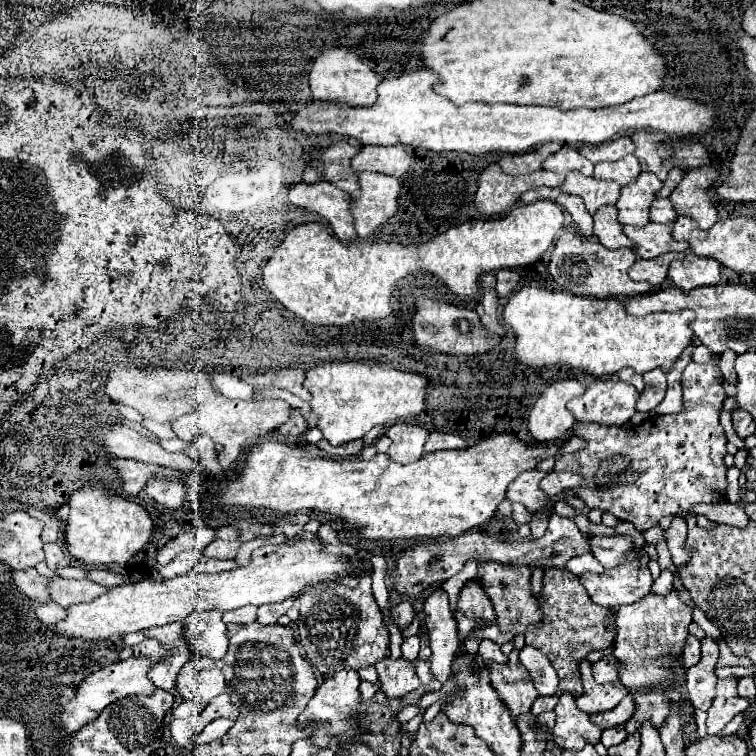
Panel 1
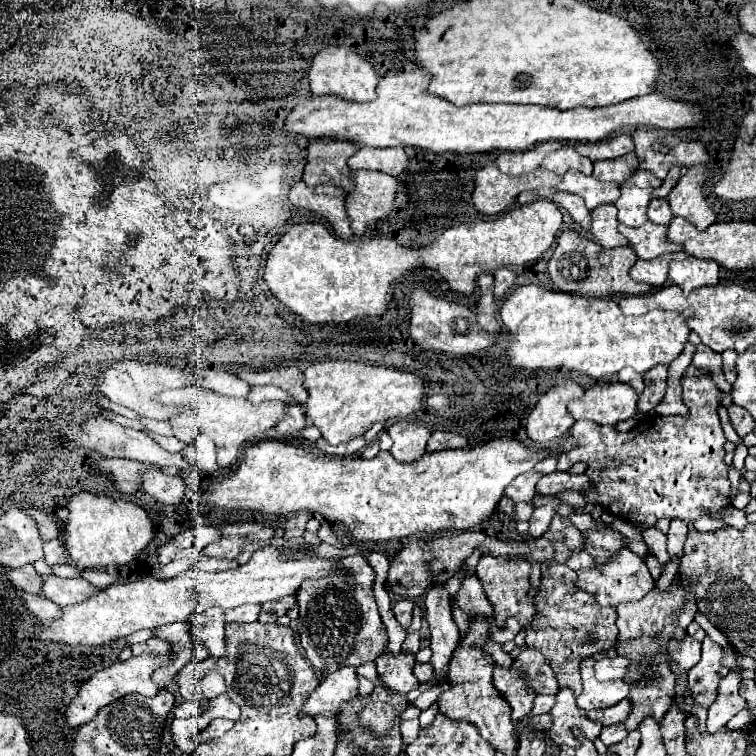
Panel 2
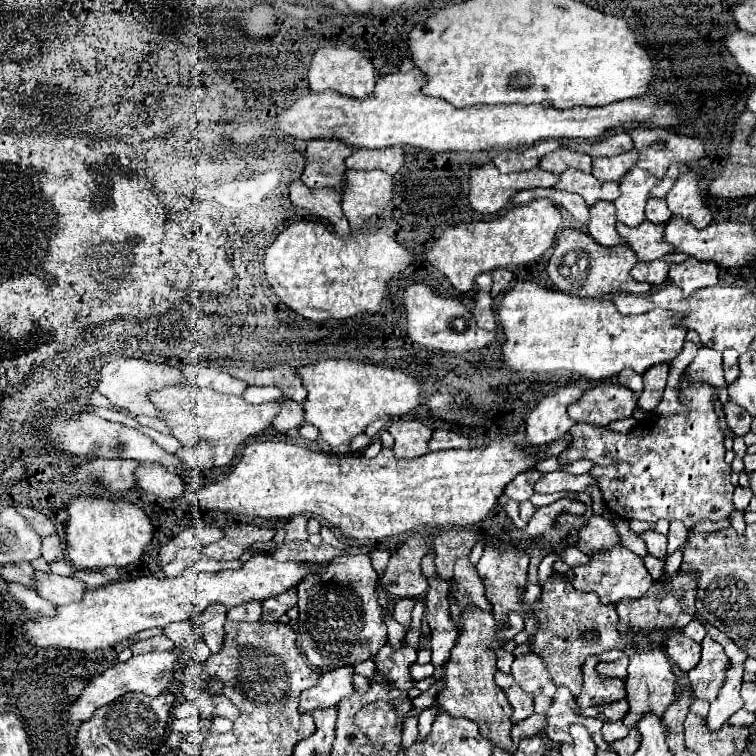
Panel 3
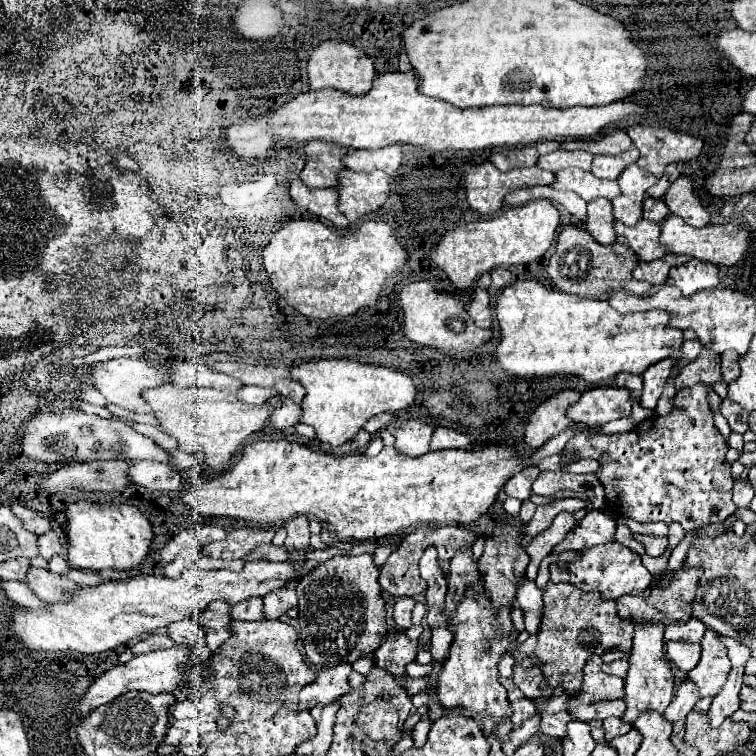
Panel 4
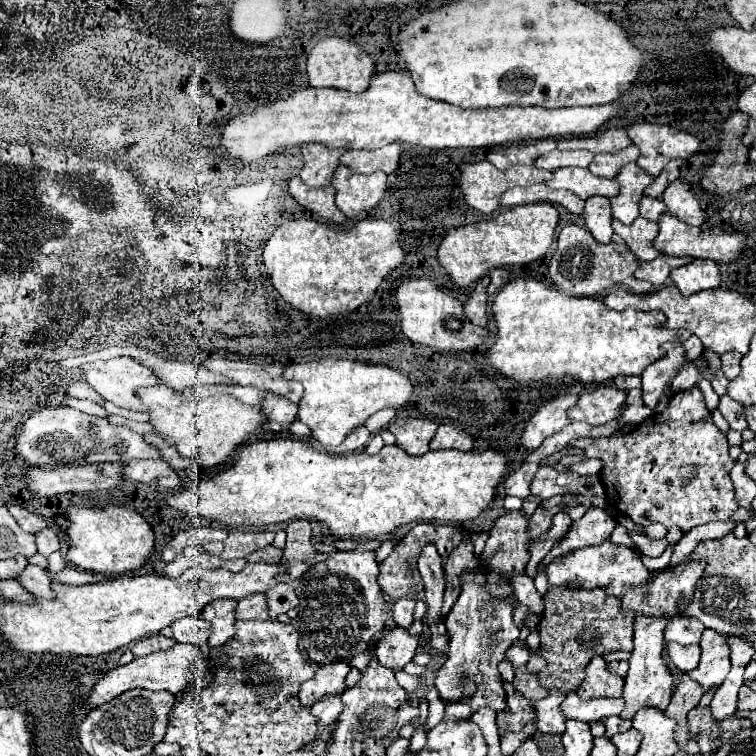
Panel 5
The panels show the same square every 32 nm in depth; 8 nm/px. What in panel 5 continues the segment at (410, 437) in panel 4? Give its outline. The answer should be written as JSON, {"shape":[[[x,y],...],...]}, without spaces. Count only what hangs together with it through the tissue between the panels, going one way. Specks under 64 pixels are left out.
{"shape":[[[398,418],[388,424],[388,430],[396,436],[396,446],[400,446],[410,456],[422,456],[430,448],[430,440],[438,424],[426,418]]]}

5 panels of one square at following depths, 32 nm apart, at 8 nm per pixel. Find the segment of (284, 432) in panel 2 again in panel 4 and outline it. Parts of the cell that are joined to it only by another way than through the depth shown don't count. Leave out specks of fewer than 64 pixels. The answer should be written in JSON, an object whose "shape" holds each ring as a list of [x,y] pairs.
{"shape":[[[276,396],[270,400],[270,404],[276,406],[272,418],[270,418],[270,424],[278,430],[286,430],[286,428],[292,428],[300,422],[300,404],[288,400],[288,398],[282,398],[282,396]]]}

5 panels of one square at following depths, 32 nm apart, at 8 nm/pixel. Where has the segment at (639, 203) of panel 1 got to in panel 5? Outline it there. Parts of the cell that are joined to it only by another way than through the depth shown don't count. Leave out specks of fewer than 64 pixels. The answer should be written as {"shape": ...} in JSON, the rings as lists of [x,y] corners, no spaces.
{"shape":[[[634,162],[626,164],[620,174],[616,176],[616,182],[620,184],[620,194],[610,198],[612,202],[612,214],[616,220],[624,222],[624,224],[632,224],[638,216],[638,202],[644,198],[644,188],[648,188],[648,184],[652,184],[654,176],[650,176],[648,172],[644,172],[642,168],[638,168]]]}

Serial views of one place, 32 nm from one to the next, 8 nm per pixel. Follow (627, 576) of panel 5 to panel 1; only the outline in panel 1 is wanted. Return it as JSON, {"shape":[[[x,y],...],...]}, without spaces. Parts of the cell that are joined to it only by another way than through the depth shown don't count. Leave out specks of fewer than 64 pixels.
{"shape":[[[632,556],[620,568],[606,570],[604,574],[586,572],[580,576],[580,584],[586,588],[588,596],[606,608],[618,608],[620,604],[632,604],[646,596],[652,586],[652,576],[648,568],[640,568]]]}

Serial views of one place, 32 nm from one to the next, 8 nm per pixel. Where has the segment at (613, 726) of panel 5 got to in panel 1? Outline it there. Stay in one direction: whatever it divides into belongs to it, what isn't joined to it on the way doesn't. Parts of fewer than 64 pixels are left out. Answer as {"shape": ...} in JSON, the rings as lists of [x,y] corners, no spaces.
{"shape":[[[608,728],[608,730],[602,732],[602,744],[606,748],[610,748],[610,746],[616,746],[616,744],[624,742],[626,736],[628,736],[628,732],[624,728]]]}

